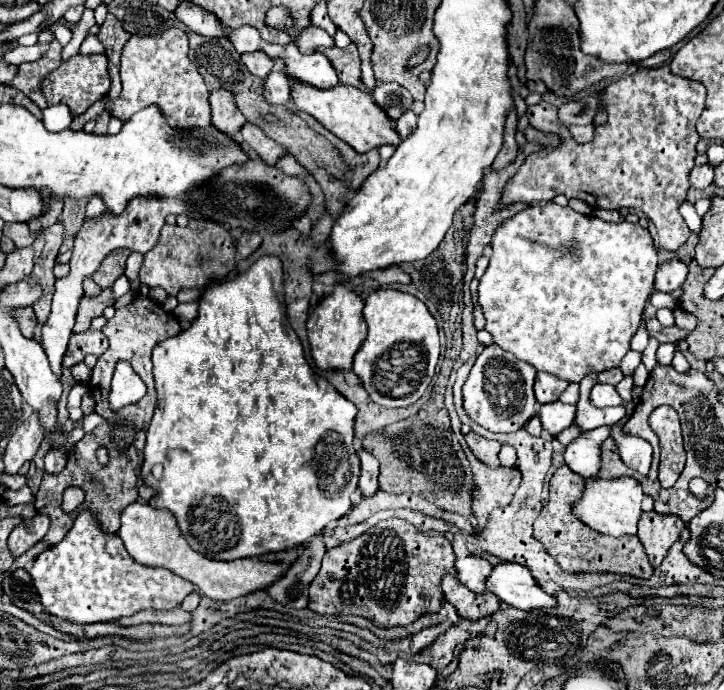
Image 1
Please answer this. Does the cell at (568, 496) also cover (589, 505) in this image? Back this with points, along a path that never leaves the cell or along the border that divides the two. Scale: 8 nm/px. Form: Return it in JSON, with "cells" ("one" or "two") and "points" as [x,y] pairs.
{"cells":"two","points":[[586,482],[583,496],[573,507],[574,514],[586,526],[600,534],[615,537],[637,535]]}

